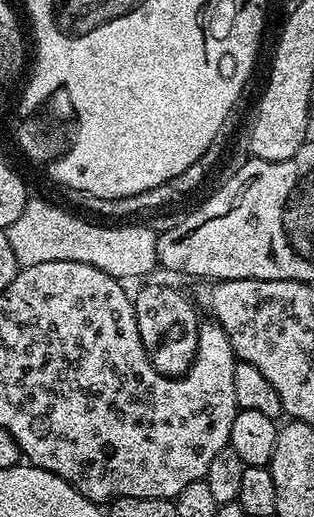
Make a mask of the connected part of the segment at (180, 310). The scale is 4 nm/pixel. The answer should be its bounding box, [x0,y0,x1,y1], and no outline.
[134,286,202,378]

